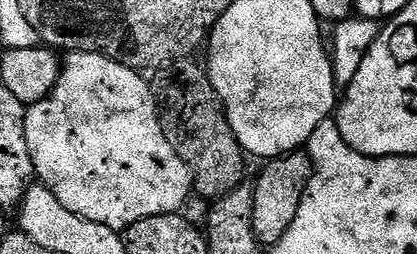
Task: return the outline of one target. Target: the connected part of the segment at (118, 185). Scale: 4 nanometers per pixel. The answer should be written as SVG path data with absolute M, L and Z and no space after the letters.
M68 53L63 58L60 78L46 99L42 99L36 105L27 106L24 115L26 127L26 147L30 147L30 159L36 168L36 177L39 184L46 189L51 189L64 206L74 211L80 217L90 219L94 223L102 223L106 227L117 231L123 231L138 219L146 219L154 215L166 215L183 210L188 196L193 196L192 173L188 169L188 163L170 147L170 139L166 139L164 128L160 122L160 110L156 103L156 95L151 84L143 81L141 74L135 69L126 67L120 61L104 57L100 53Z

